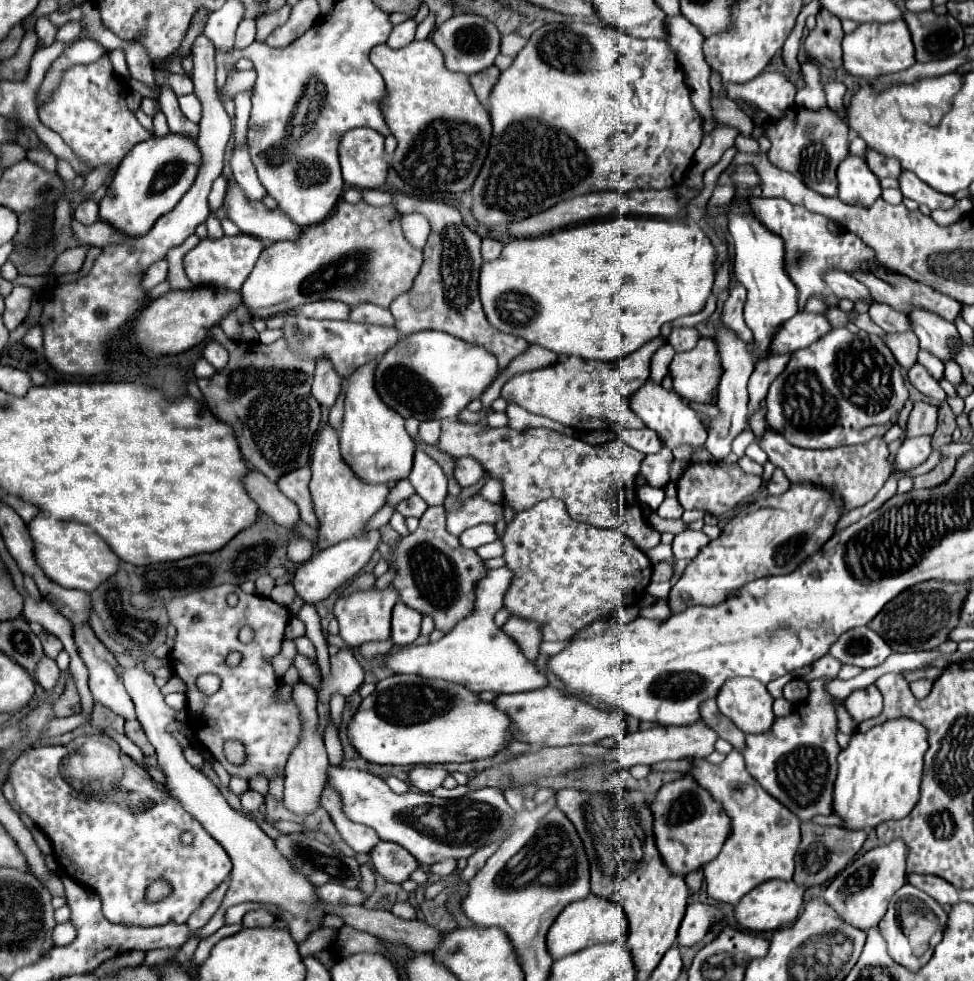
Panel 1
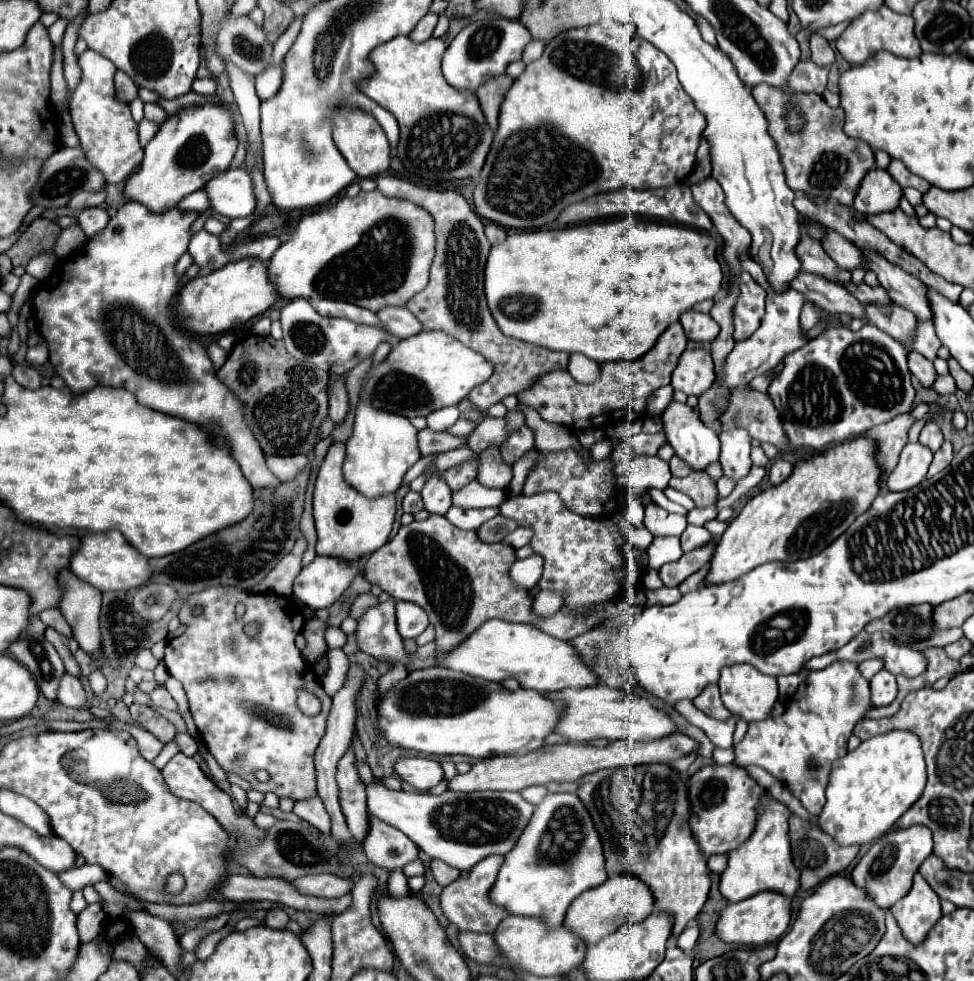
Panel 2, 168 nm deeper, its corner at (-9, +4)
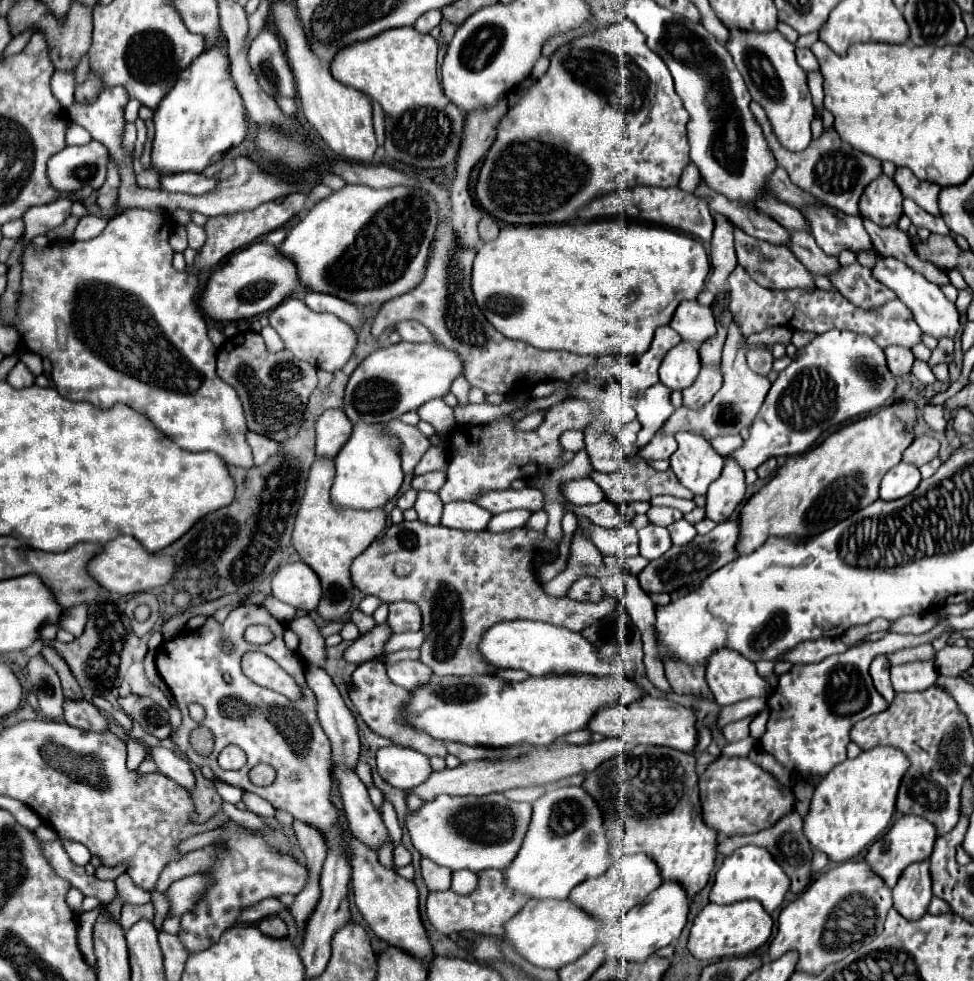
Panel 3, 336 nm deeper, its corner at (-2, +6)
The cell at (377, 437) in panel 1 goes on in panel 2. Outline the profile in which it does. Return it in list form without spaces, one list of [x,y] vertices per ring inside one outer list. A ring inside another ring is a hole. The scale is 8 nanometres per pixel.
[[[359,399],[355,409],[353,433],[347,439],[347,455],[343,463],[345,481],[367,497],[377,497],[383,493],[395,493],[401,485],[403,475],[421,459],[417,445],[417,429],[403,415],[391,415],[389,411],[379,411],[371,403]]]

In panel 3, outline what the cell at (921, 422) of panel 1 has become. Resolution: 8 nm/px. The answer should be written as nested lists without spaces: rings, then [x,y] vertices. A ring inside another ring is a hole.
[[[928,435],[916,437],[914,443],[904,451],[904,461],[916,467],[922,467],[924,463],[932,461],[938,455],[938,449],[940,449],[940,443],[934,437],[928,437]]]

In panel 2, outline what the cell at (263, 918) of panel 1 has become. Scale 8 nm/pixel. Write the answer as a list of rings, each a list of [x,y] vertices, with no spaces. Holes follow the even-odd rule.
[[[275,907],[275,909],[267,911],[267,917],[265,917],[265,925],[267,927],[271,927],[271,929],[285,929],[287,921],[289,921],[289,915],[283,909]]]

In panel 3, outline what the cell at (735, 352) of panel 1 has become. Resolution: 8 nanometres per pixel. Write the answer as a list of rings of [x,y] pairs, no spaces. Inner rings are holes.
[[[726,459],[720,479],[714,481],[706,493],[706,517],[714,523],[730,519],[730,515],[742,503],[744,493],[744,471],[736,465],[736,461]]]

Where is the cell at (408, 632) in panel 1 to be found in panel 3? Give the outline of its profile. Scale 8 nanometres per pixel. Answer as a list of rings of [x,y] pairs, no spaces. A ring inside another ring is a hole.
[[[398,601],[398,603],[390,603],[388,609],[390,609],[388,625],[392,627],[394,633],[420,631],[420,627],[422,627],[422,617],[420,617],[420,607],[418,607],[416,603]]]

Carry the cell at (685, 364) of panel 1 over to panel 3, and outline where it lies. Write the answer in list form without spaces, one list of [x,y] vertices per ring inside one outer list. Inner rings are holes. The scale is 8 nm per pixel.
[[[678,343],[672,347],[662,365],[660,365],[660,381],[668,389],[686,389],[690,387],[700,373],[700,357],[698,349],[692,343]]]

